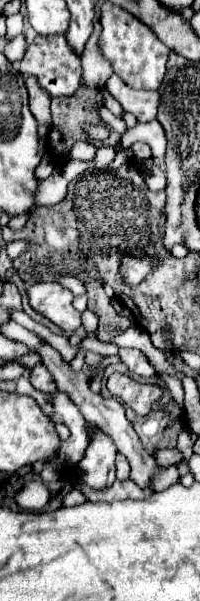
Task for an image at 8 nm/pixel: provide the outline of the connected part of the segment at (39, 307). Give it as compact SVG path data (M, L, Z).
M35 283L27 295L29 305L65 333L75 333L81 327L81 313L71 305L73 293L59 283Z

